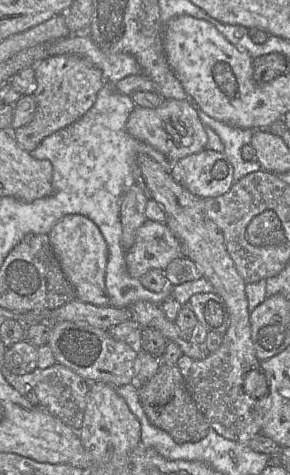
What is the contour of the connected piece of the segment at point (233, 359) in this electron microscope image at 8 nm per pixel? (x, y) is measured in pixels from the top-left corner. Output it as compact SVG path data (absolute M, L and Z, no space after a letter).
M146 155L137 158L141 173L141 184L149 197L158 202L165 212L165 224L180 244L182 256L191 259L201 270L225 302L229 313L229 324L223 334L219 348L202 360L183 354L177 366L185 380L187 389L211 427L222 437L248 443L256 434L262 433L261 404L244 389L248 372L260 370L251 340L250 311L245 293L246 283L237 272L231 259L222 232L207 215L204 200L174 180L162 167Z

